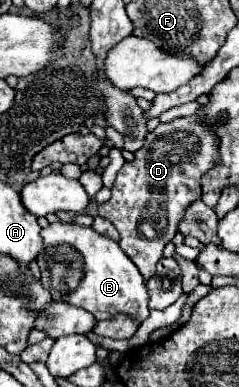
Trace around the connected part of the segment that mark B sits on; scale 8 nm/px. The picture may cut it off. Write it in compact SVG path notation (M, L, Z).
M52 223L42 229L42 239L44 249L38 255L42 285L56 301L70 301L70 305L90 311L96 319L112 319L116 313L124 313L142 323L148 317L146 281L116 241L96 233L92 227L72 223Z

